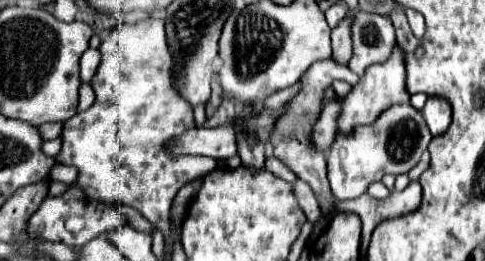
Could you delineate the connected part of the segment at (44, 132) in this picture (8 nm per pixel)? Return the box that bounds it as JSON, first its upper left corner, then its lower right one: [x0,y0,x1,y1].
[38,123,64,141]

